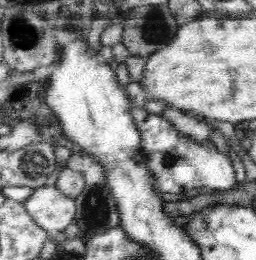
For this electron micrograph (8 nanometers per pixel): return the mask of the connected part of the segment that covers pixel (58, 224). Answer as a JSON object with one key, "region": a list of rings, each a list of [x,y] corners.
{"region":[[[55,185],[34,189],[32,196],[22,202],[29,216],[48,234],[64,231],[76,215],[75,199],[66,196]]]}

